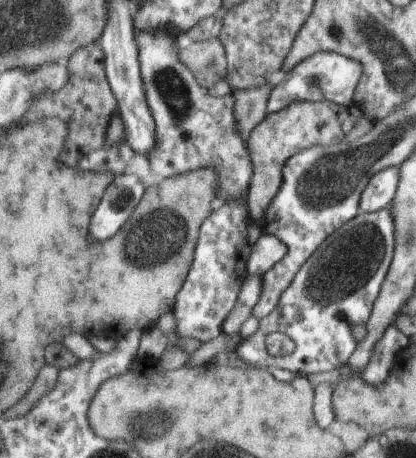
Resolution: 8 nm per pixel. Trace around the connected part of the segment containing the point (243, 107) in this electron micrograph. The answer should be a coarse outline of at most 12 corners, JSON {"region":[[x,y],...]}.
{"region":[[272,87],[238,90],[235,115],[241,136],[267,115]]}

